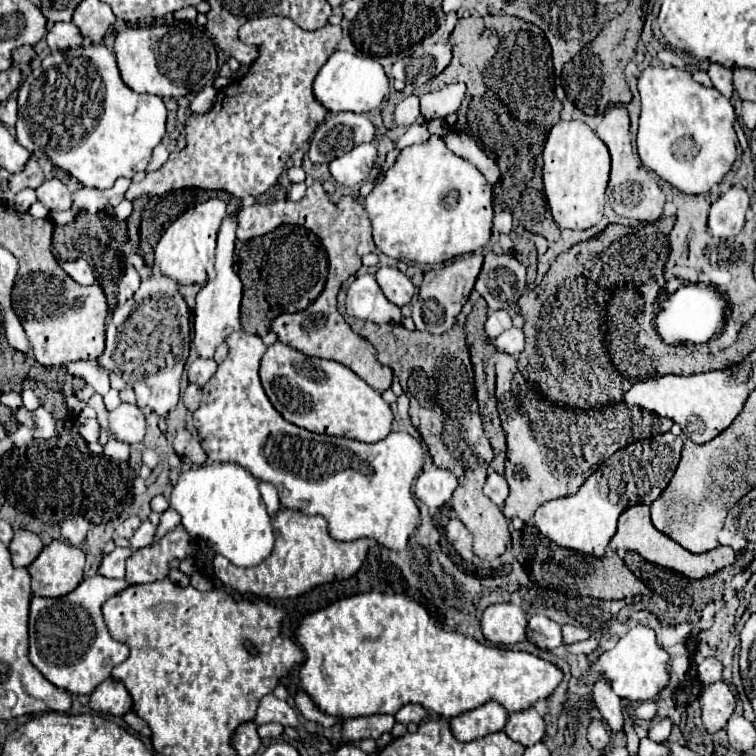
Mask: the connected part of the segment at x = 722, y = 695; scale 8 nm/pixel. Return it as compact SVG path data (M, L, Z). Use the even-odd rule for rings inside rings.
M714 682L706 686L700 694L700 708L702 708L702 722L708 734L722 730L732 716L736 706L732 690L724 682Z

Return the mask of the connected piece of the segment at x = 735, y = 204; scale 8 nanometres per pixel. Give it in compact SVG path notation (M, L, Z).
M732 186L716 202L712 202L708 228L716 238L732 238L744 228L744 216L750 206L748 192L742 186Z

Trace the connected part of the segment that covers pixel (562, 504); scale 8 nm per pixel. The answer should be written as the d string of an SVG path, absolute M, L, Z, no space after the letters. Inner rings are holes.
M672 432L628 444L626 448L614 452L580 486L580 490L574 496L556 498L542 504L534 514L536 528L562 548L570 548L582 554L604 556L606 546L616 532L618 516L630 506L652 504L662 494L662 490L668 486L678 468L682 446L684 438L674 436Z

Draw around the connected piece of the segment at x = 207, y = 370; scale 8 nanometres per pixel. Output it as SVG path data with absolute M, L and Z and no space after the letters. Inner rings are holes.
M197 358L188 370L188 380L204 386L214 376L216 368L218 368L218 364L216 364L214 358L208 358L208 360L206 358Z

